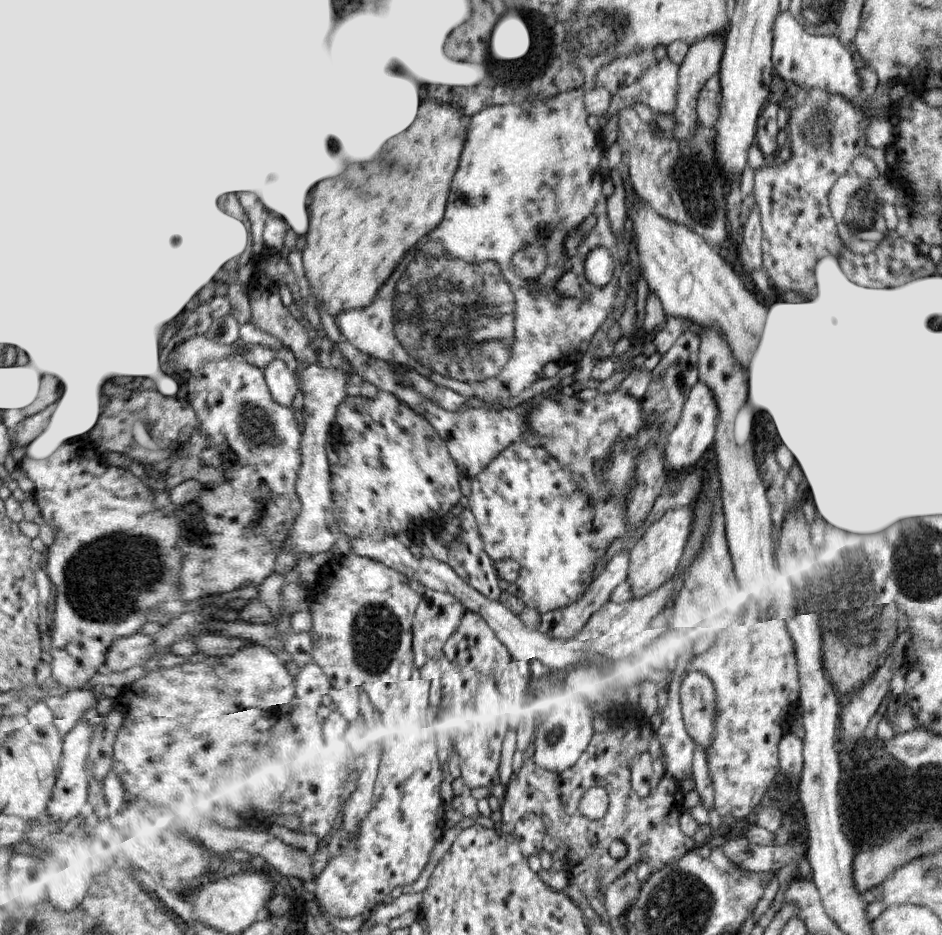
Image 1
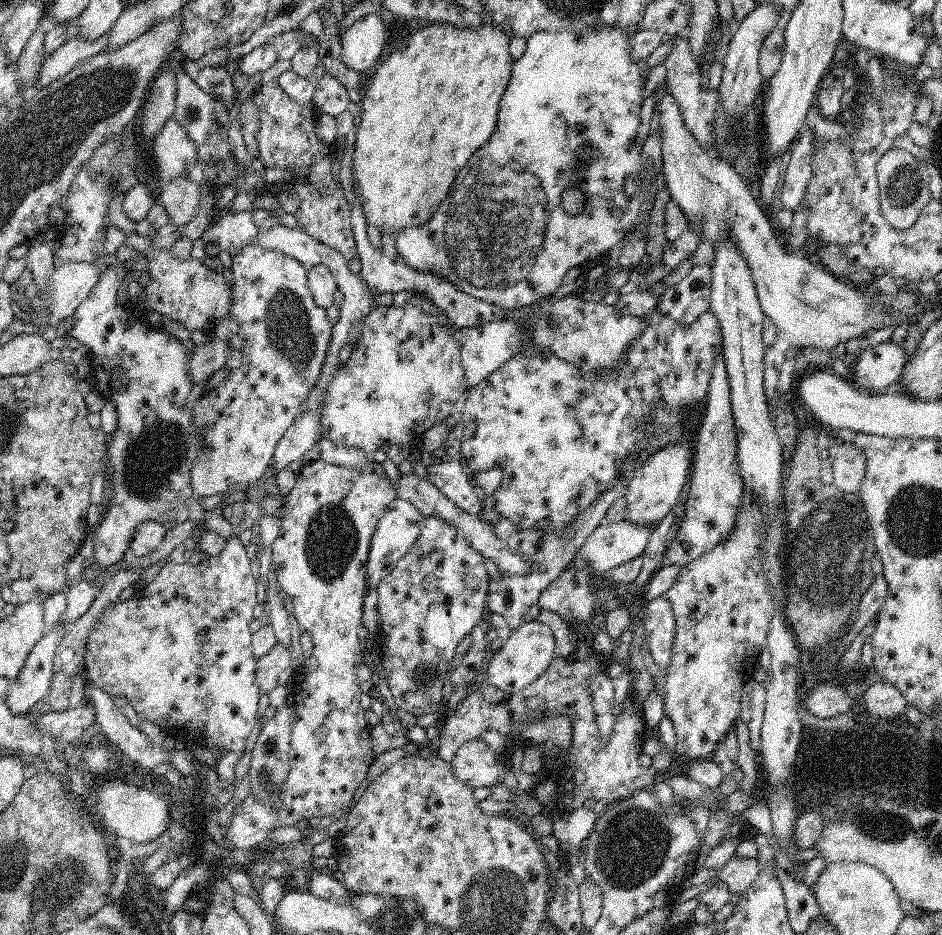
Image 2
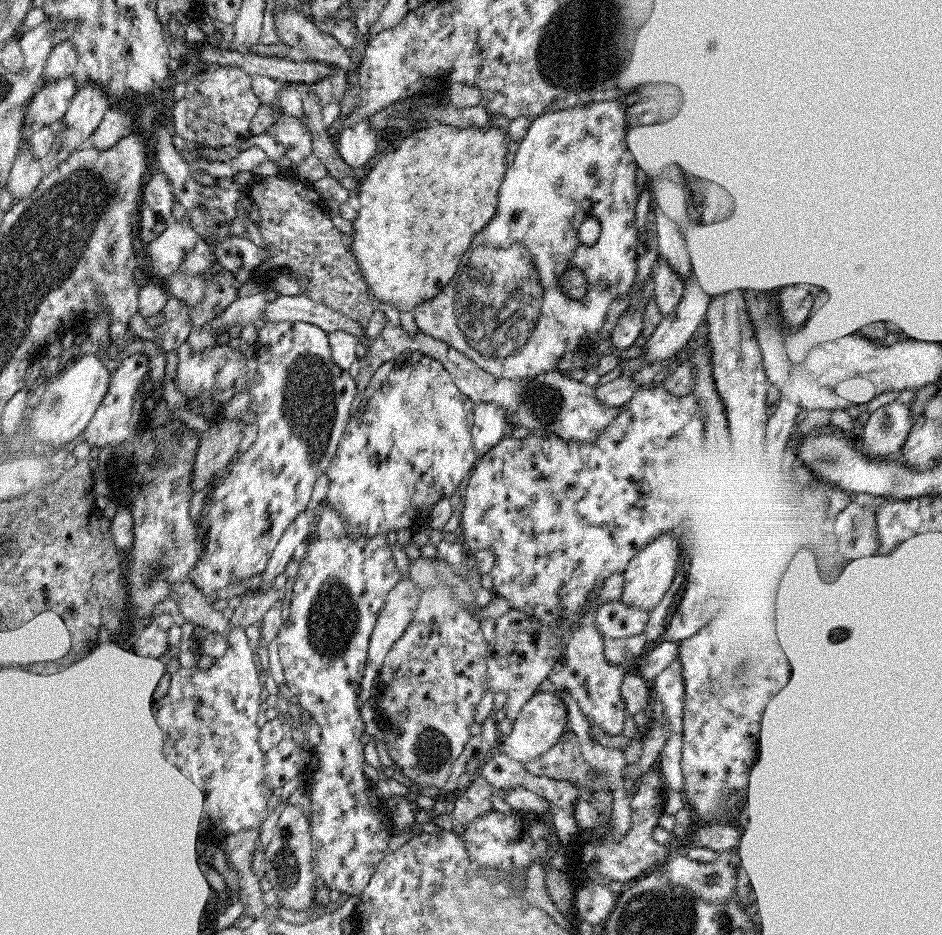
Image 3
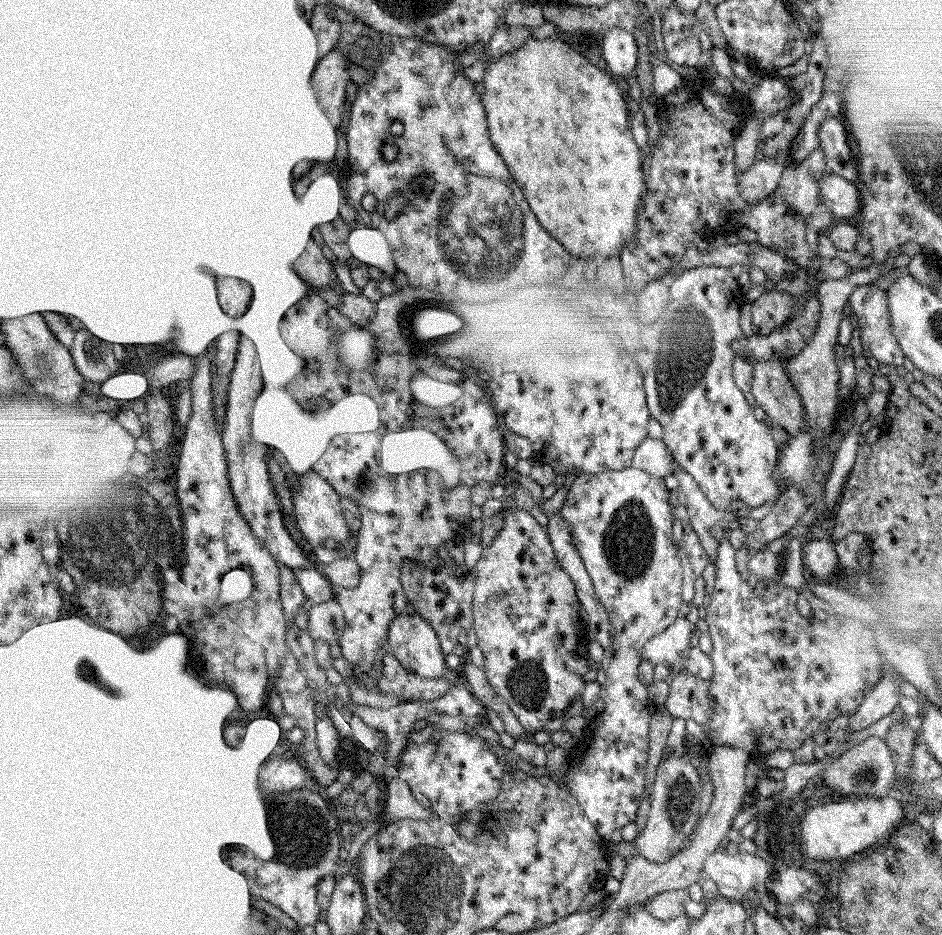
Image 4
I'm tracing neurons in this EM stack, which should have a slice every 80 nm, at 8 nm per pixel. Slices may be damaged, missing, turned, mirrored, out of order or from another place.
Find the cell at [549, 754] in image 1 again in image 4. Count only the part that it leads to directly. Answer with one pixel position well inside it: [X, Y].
[411, 639]

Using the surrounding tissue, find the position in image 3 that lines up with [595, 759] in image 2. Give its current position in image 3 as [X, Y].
[618, 836]

